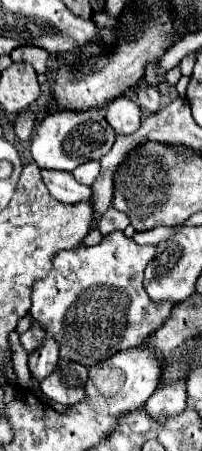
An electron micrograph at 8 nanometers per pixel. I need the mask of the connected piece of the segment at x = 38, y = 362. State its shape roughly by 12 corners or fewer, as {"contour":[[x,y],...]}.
{"contour":[[49,337],[29,357],[37,381],[51,375],[59,359],[59,345]]}

